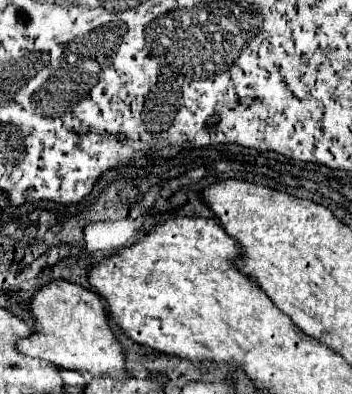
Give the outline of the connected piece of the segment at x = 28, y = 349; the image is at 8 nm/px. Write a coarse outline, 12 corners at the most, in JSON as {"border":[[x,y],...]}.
{"border":[[68,281],[32,299],[18,351],[94,377],[126,375],[104,301]]}

